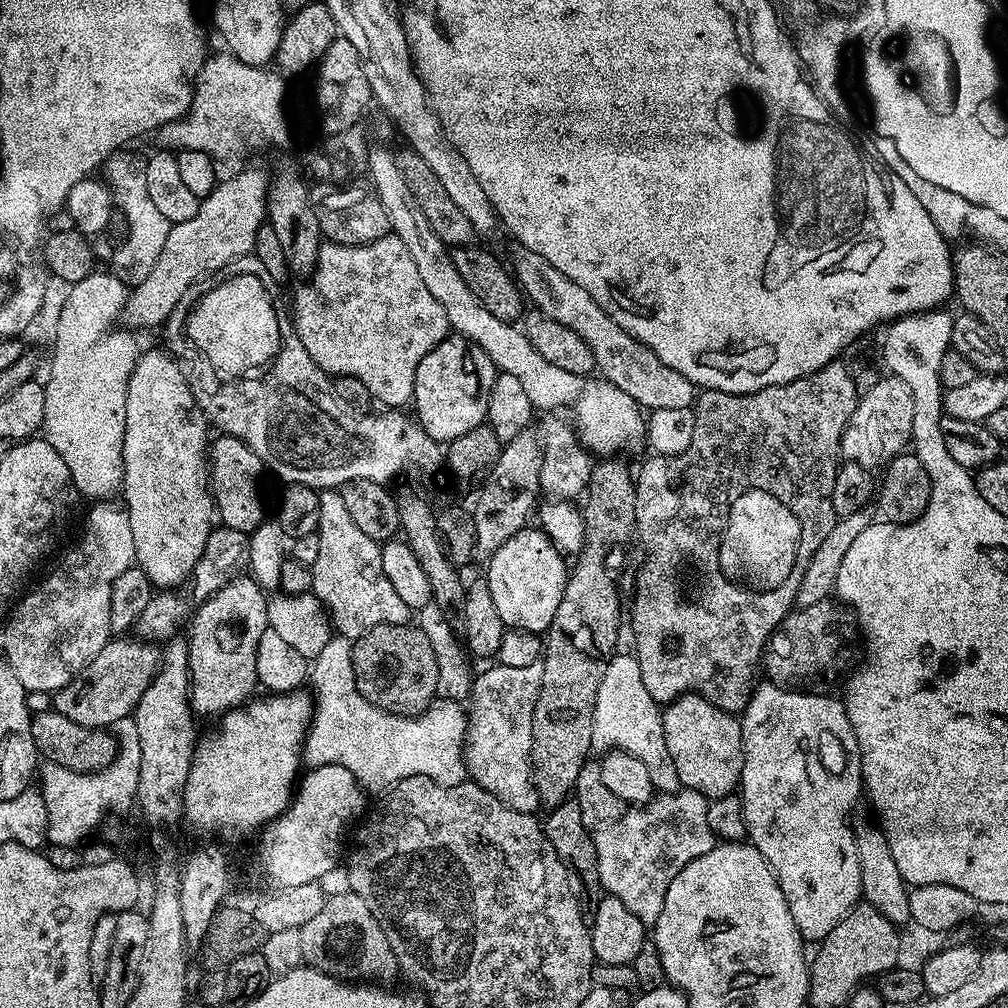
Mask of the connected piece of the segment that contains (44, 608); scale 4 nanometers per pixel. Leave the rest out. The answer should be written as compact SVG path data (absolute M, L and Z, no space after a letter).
M104 500L94 505L84 520L80 541L33 592L25 591L19 597L20 605L16 609L11 609L12 617L4 628L2 656L10 670L14 670L14 678L22 682L29 694L54 694L66 686L113 635L110 626L112 583L136 564L127 511L116 504Z

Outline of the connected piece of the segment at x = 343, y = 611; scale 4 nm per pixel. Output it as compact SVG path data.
M339 490L320 492L318 510L318 562L310 565L312 587L310 592L317 597L331 617L331 625L339 635L355 641L366 630L383 624L409 623L410 609L406 602L390 586L390 578L382 570L381 545L366 538L346 510Z

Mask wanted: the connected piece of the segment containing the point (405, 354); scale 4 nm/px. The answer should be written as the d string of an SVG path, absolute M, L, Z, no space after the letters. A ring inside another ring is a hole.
M389 234L369 244L321 243L316 269L310 274L309 280L312 281L309 284L302 285L293 294L292 304L290 300L290 315L298 338L302 342L302 346L306 346L310 358L314 358L314 362L318 367L333 378L353 376L360 379L368 387L369 393L375 398L377 396L384 403L381 405L387 406L392 410L403 409L405 407L403 404L412 400L418 362L422 362L422 358L426 358L426 354L430 354L430 350L434 350L434 346L438 346L438 342L442 342L444 337L449 335L450 329L448 327L446 310L442 308L438 298L434 298L434 294L430 294L430 290L426 290L426 282L422 282L422 277L418 274L418 266L414 264L414 258L410 258L410 250L406 250L406 245L402 242L402 238Z

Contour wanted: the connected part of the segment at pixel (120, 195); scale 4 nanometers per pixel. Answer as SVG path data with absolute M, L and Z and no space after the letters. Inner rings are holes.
M117 150L104 161L102 176L109 188L117 209L124 211L128 219L128 241L112 256L111 271L126 286L135 286L146 282L146 274L154 270L154 262L158 262L158 254L162 254L162 246L166 243L166 234L170 234L172 225L161 211L154 206L153 199L146 187L145 157L135 156L132 150Z

